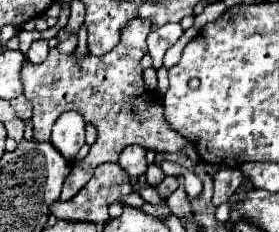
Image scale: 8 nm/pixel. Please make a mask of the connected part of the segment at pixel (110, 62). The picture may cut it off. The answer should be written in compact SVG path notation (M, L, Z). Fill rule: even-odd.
M142 18L130 20L120 30L120 42L104 56L94 56L88 52L82 60L76 60L74 54L62 54L56 48L52 48L42 64L24 62L24 96L34 106L32 126L36 142L48 142L52 124L62 112L68 110L82 114L84 120L92 120L92 126L98 132L88 156L72 166L64 182L60 200L74 198L92 178L96 166L106 162L118 162L120 152L130 144L140 144L142 148L154 152L182 152L194 162L200 160L194 144L188 142L184 136L172 132L172 128L164 122L162 100L154 96L154 92L144 88L140 60L148 52L146 36L150 34L150 26L152 22Z

